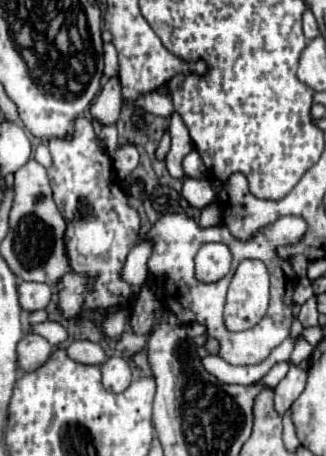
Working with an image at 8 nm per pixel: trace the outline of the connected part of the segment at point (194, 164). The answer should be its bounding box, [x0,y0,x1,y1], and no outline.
[184,150,206,178]

